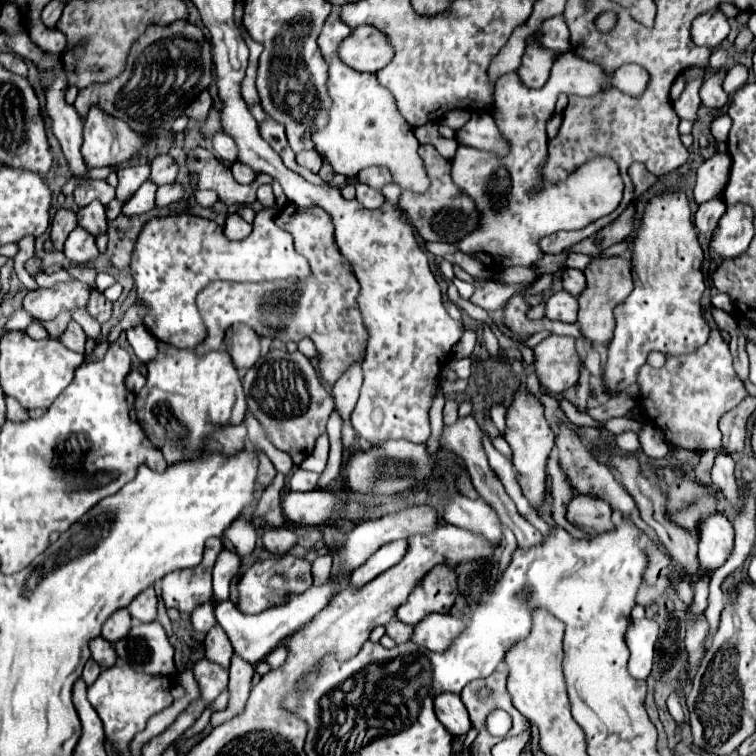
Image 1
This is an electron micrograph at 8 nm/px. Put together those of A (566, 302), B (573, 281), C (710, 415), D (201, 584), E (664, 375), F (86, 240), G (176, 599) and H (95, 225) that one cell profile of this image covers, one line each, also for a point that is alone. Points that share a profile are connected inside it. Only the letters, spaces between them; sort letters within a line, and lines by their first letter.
A
B
C E
D G
F
H

